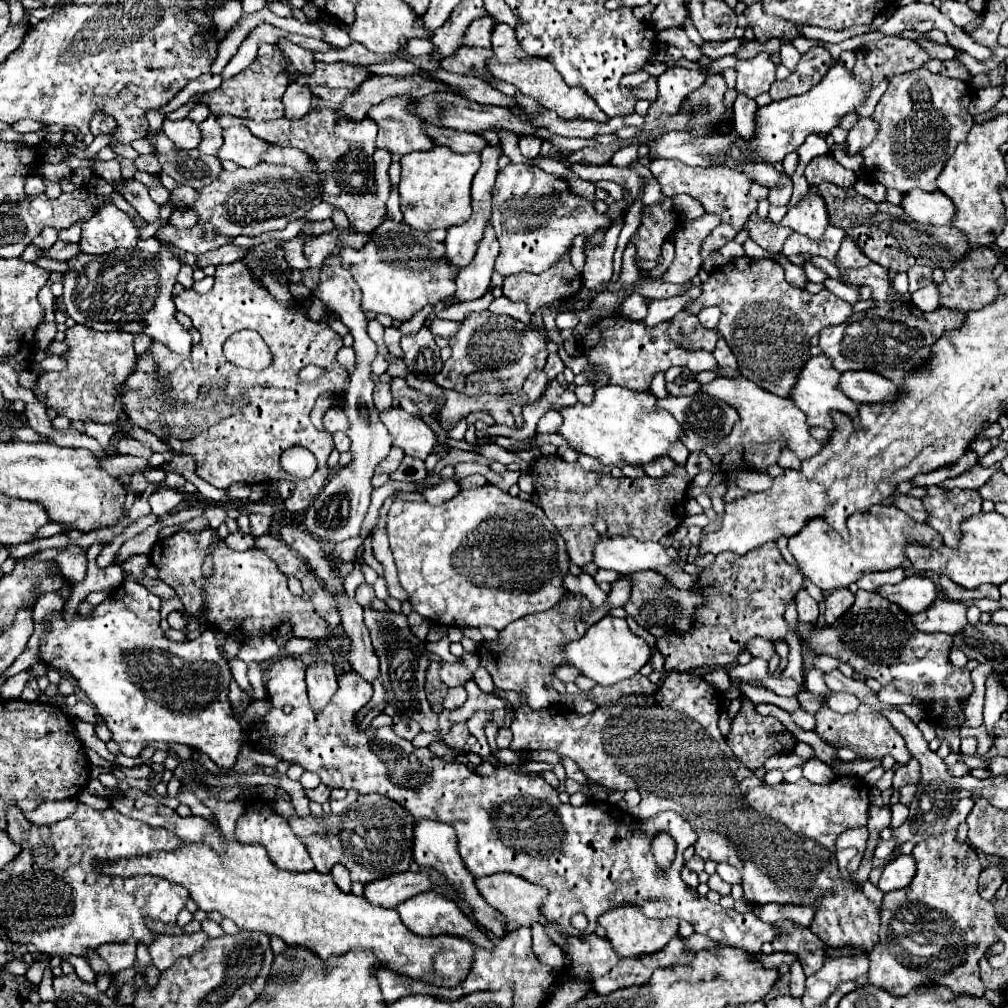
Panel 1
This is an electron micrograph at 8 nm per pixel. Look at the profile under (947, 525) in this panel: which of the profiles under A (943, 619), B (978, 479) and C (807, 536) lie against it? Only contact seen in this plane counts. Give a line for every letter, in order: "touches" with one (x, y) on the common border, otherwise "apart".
A: apart
B: touches (958, 488)
C: touches (937, 531)

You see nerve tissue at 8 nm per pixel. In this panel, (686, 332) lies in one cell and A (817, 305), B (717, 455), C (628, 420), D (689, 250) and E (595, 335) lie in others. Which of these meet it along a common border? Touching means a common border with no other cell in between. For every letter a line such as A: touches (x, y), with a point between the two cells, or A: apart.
A: touches (718, 332)
B: apart
C: apart
D: apart
E: touches (680, 343)

